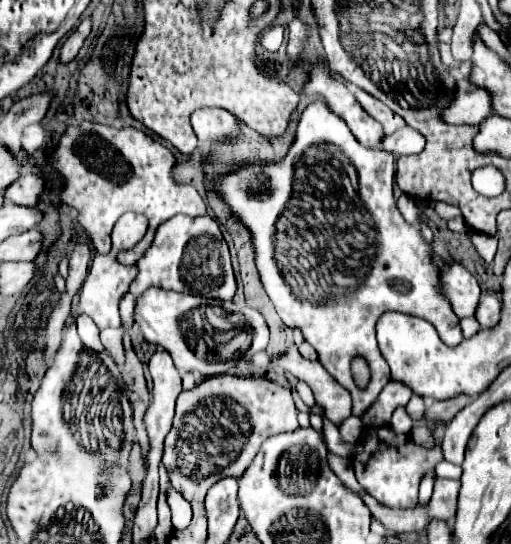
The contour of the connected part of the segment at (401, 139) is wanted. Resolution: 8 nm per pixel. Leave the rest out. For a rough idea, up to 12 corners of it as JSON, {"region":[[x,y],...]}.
{"region":[[404,126],[382,138],[382,150],[394,156],[418,154],[424,148],[420,132]]}

